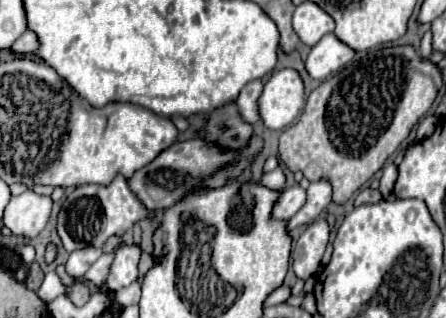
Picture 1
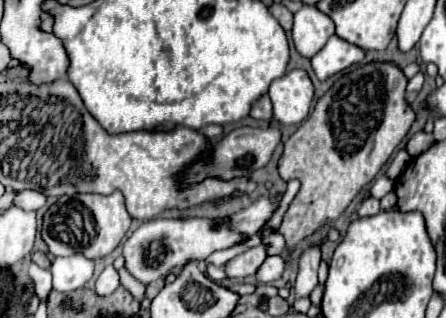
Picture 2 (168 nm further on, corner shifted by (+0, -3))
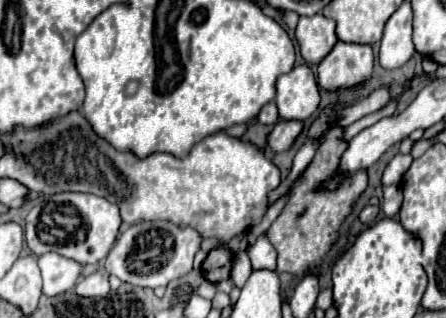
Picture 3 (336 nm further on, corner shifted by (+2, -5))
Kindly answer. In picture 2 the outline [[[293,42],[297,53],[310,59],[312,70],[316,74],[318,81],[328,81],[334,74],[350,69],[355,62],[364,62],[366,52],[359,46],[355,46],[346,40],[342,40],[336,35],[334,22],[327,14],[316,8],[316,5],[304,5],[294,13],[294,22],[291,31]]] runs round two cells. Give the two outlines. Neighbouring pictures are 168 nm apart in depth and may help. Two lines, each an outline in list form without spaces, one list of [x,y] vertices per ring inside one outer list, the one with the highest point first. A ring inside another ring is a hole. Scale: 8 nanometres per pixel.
[[[304,5],[294,13],[291,36],[299,55],[312,58],[325,46],[329,37],[334,35],[334,22],[316,5]]]
[[[330,36],[327,43],[315,56],[310,58],[312,70],[316,74],[318,81],[328,81],[334,74],[350,69],[355,62],[364,62],[366,52],[359,46],[355,46],[339,36]]]

